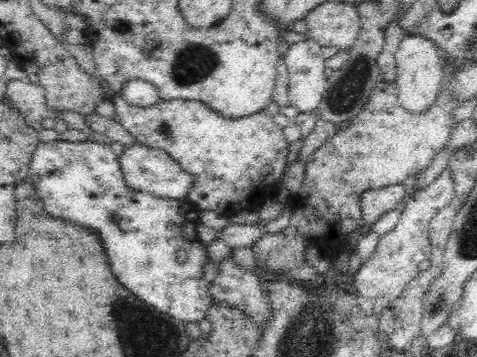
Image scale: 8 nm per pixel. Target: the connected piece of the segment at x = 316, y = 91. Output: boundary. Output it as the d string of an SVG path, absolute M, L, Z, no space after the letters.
M308 38L291 44L284 62L288 69L288 106L300 113L312 113L318 106L327 88L322 45Z

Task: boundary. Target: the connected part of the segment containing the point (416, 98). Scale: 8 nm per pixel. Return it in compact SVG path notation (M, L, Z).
M407 34L395 50L397 76L394 82L398 90L398 105L410 114L420 114L434 106L443 82L443 57L439 48L423 36Z

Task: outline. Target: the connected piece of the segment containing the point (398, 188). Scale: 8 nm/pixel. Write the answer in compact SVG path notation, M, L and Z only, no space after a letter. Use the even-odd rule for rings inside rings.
M402 184L366 190L360 198L363 221L372 227L382 216L395 210L399 202L405 201L409 193Z

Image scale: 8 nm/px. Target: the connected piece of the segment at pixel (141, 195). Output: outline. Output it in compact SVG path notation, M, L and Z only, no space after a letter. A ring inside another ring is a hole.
M90 139L77 143L58 140L41 143L32 153L29 177L37 195L41 197L44 211L52 219L79 224L97 234L112 274L126 290L130 290L148 306L185 324L198 323L206 318L210 302L214 301L210 296L210 284L202 277L204 264L209 257L206 244L200 240L196 230L201 224L201 211L187 196L181 199L160 198L149 192L132 190L125 183L119 156L112 152L111 146Z

